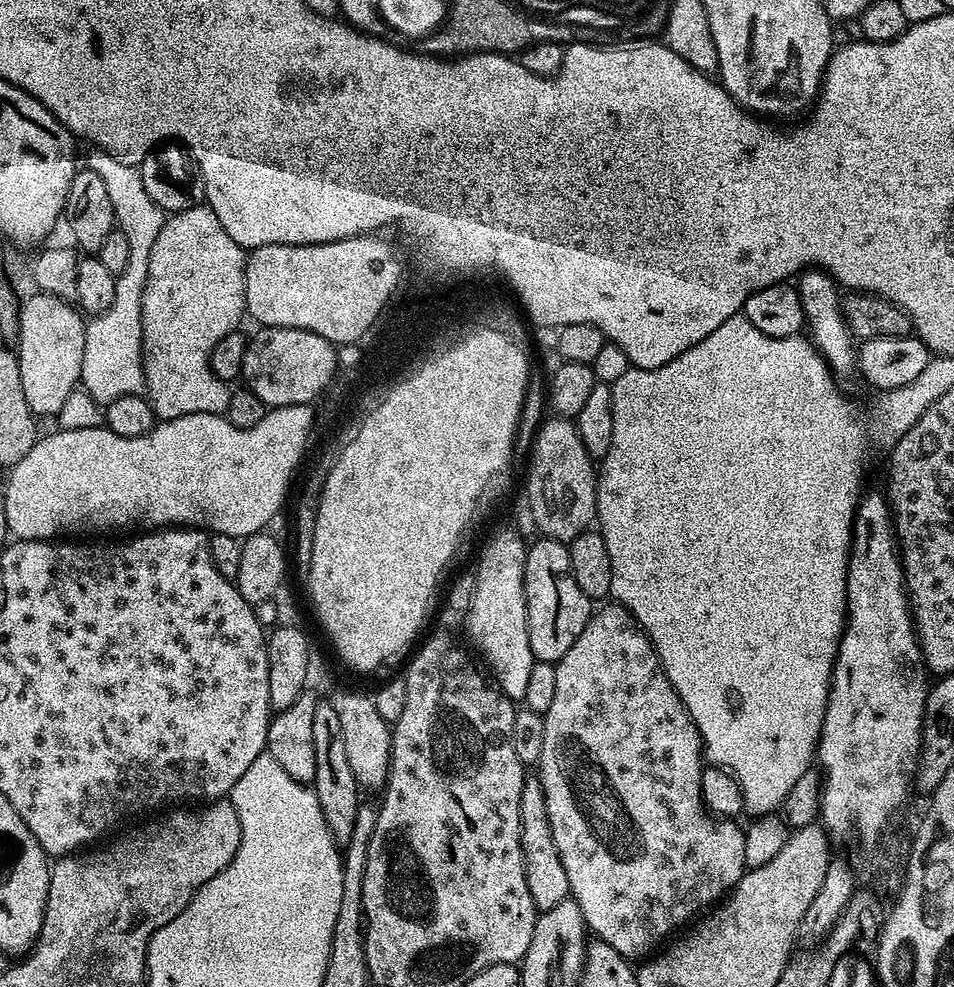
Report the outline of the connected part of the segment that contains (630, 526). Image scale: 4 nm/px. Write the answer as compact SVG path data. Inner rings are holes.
M742 314L726 318L726 322L722 322L722 326L718 326L718 330L714 330L714 334L706 334L706 338L702 338L702 342L698 342L687 348L682 354L678 354L678 358L666 362L666 366L657 368L628 366L625 369L625 372L610 384L612 413L614 414L614 439L610 441L610 450L604 455L596 477L595 523L606 542L606 550L610 553L610 570L612 571L610 596L615 603L625 608L634 617L636 623L644 629L648 641L654 646L656 657L660 659L660 665L664 668L666 678L674 686L678 698L682 698L694 726L700 731L700 741L704 743L705 761L718 768L727 768L736 777L742 790L744 812L747 815L750 814L749 817L766 816L775 813L783 805L784 799L794 787L794 782L797 782L802 774L806 774L814 764L816 744L820 740L824 711L828 705L828 691L832 685L832 668L836 664L836 655L840 649L840 639L844 636L844 625L848 615L848 591L846 590L848 553L852 550L852 524L856 521L856 506L862 499L860 487L864 484L864 455L868 452L868 428L864 425L863 418L856 416L855 406L840 393L840 388L836 385L837 377L807 335L770 338L770 334L762 334L762 330L758 330L758 326L754 326L754 322L750 322Z

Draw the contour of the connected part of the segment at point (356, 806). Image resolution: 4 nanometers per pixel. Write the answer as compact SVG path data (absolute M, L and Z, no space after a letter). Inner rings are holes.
M331 702L317 703L314 710L314 754L316 755L314 791L322 806L326 826L332 837L336 839L337 845L348 845L354 834L354 818L361 806L362 792L354 778L354 770L350 770L350 762L346 762L342 725Z

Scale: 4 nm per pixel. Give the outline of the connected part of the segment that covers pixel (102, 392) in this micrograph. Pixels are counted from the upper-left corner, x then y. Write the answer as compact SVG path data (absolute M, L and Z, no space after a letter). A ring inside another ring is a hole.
M93 147L91 151L92 153L86 160L86 166L102 178L106 190L110 193L110 206L114 206L118 231L126 234L126 242L130 242L130 254L126 266L122 266L122 270L116 273L114 300L110 302L110 306L106 306L106 310L102 314L91 317L84 325L86 346L82 350L82 374L80 375L82 387L77 386L66 397L66 402L62 402L62 410L58 410L54 417L55 423L60 423L57 425L63 430L90 430L91 428L105 427L102 406L114 402L114 398L138 396L145 391L144 339L142 338L142 306L140 303L146 286L146 274L150 268L150 250L154 246L154 241L158 239L158 234L162 231L166 219L166 213L160 209L158 202L153 202L150 194L146 194L146 189L142 183L142 174L137 165L122 162L102 148Z

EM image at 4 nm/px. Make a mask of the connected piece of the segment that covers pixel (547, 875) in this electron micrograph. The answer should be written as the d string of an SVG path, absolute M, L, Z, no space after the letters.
M536 774L529 775L522 786L520 837L526 868L526 886L530 886L530 898L534 898L534 906L540 912L545 912L558 906L558 902L569 899L570 878L566 878L562 858L558 858L558 846L554 846L554 834L550 834L550 818L546 818L540 777Z

